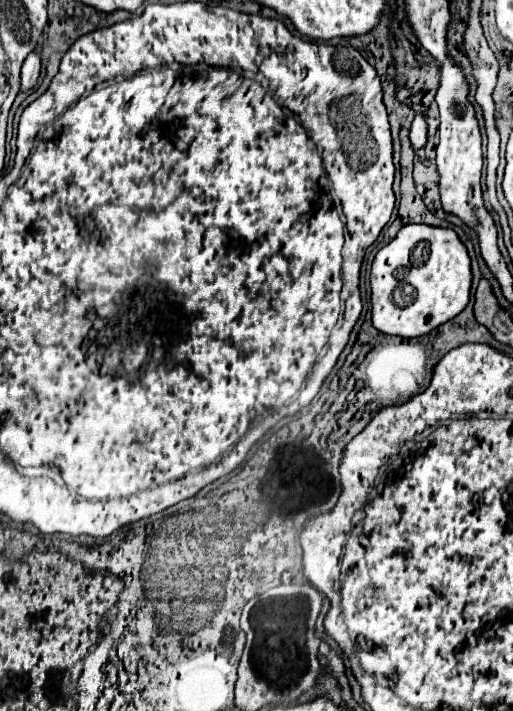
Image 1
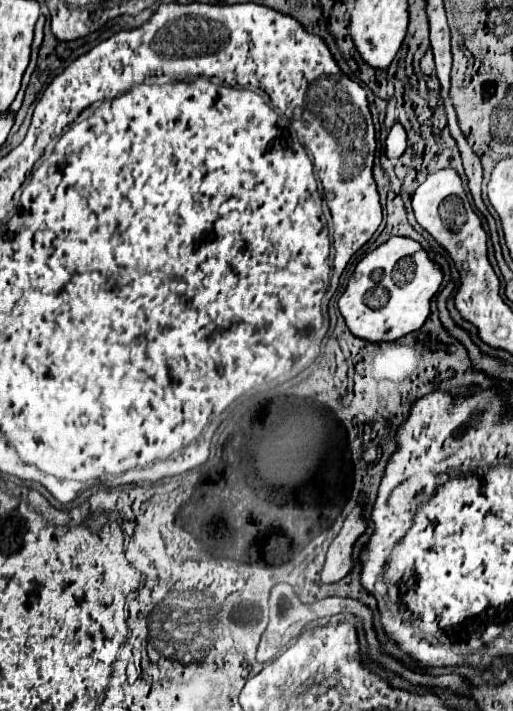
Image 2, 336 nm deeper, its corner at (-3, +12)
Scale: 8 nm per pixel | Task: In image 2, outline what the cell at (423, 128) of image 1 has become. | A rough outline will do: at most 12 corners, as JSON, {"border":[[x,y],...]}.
{"border":[[395,122],[385,142],[393,160],[407,148],[407,132]]}

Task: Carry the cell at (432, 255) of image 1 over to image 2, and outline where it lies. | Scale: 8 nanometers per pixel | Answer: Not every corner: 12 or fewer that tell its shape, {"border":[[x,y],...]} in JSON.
{"border":[[391,236],[357,264],[339,310],[355,336],[425,324],[441,264]]}

